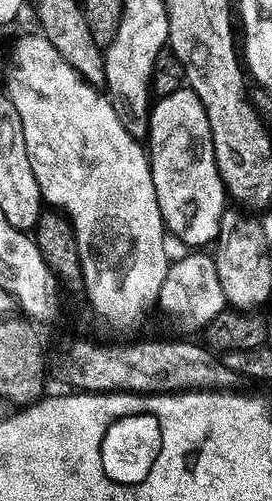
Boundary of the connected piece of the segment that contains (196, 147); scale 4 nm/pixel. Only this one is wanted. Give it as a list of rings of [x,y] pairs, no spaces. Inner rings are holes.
[[[177,89],[154,103],[149,154],[157,204],[168,233],[179,237],[189,248],[207,248],[218,242],[229,197],[214,158],[213,136],[205,106],[192,89]]]

